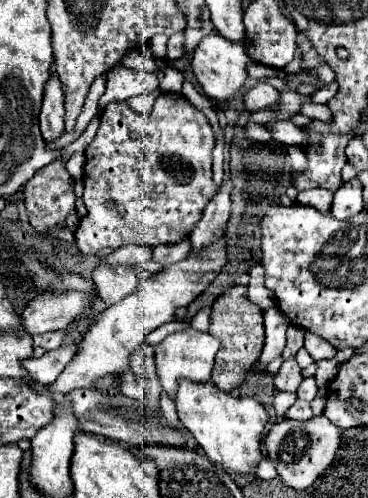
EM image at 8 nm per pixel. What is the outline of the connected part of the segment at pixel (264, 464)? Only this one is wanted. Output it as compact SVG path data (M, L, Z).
M264 456L262 462L260 462L260 466L256 468L256 478L260 478L260 480L272 480L274 476L276 476L274 464Z

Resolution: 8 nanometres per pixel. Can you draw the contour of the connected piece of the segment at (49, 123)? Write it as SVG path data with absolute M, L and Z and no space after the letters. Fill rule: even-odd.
M52 76L44 88L44 102L38 120L46 144L64 134L64 96L58 76Z

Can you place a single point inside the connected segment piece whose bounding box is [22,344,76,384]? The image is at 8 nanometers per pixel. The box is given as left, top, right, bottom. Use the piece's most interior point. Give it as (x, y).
(45, 370)

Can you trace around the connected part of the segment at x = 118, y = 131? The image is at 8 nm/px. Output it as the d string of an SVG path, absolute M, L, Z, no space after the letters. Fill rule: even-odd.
M162 92L156 98L156 104L152 108L152 112L148 116L138 114L136 110L132 110L126 102L110 102L104 108L104 114L100 116L100 126L98 132L94 136L94 140L90 142L90 146L86 148L86 166L84 166L84 206L88 210L88 214L80 220L78 230L76 230L76 246L80 248L82 254L96 254L102 248L120 248L122 244L146 244L146 246L158 246L158 244L174 244L184 240L196 226L196 222L202 216L204 206L210 202L210 198L214 196L214 192L218 190L218 186L212 182L212 150L214 150L216 138L212 132L212 126L208 122L208 118L196 110L182 94L172 94L172 92Z

